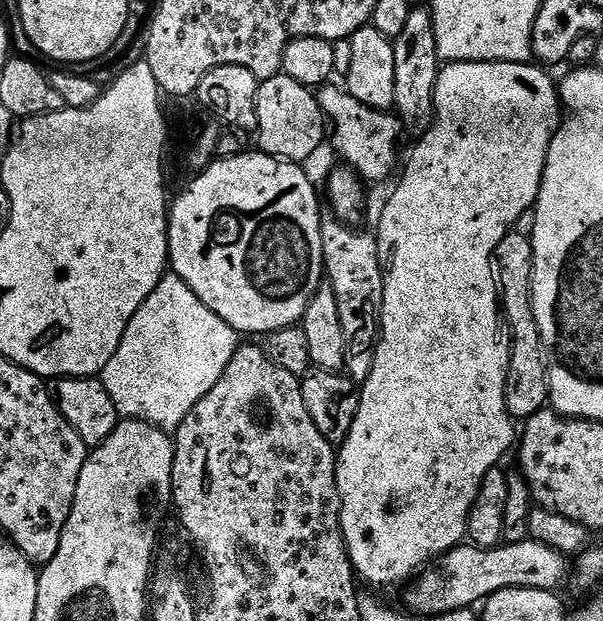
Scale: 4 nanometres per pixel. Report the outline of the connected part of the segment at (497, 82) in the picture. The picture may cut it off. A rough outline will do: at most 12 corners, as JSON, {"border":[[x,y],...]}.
{"border":[[454,61],[375,228],[354,574],[466,540],[514,448],[495,254],[559,89]]}

